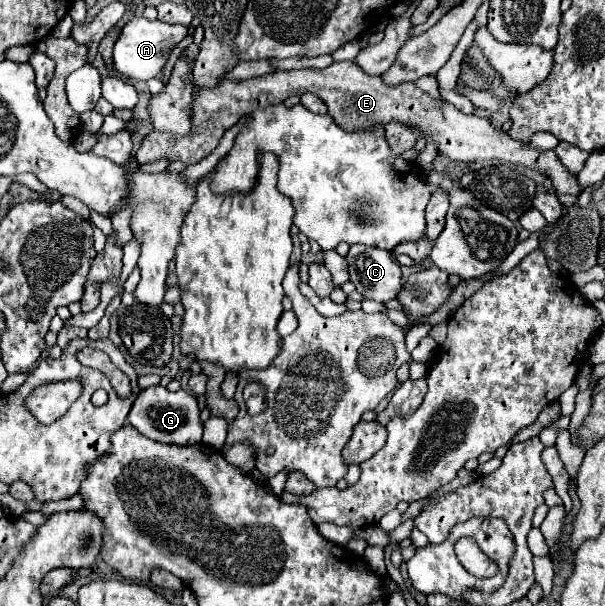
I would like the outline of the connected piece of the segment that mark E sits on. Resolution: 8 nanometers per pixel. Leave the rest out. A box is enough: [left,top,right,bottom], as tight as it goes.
[137,62,581,196]

